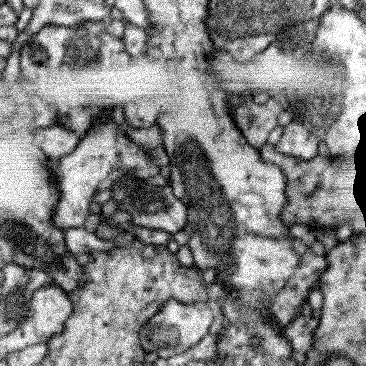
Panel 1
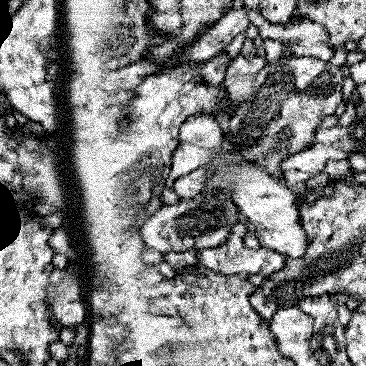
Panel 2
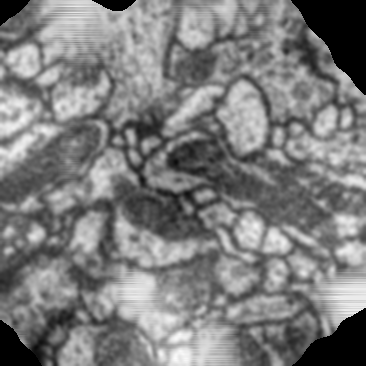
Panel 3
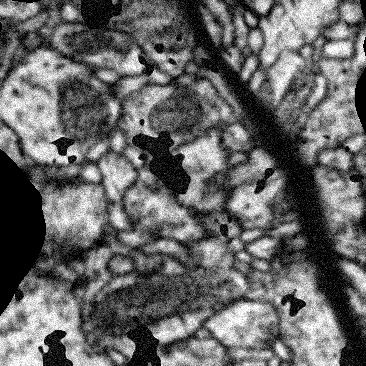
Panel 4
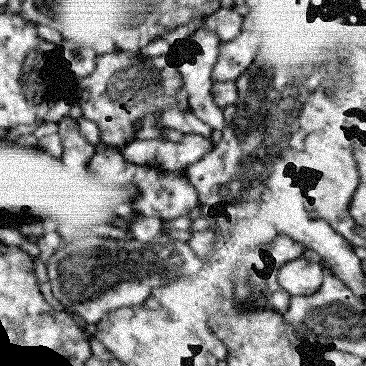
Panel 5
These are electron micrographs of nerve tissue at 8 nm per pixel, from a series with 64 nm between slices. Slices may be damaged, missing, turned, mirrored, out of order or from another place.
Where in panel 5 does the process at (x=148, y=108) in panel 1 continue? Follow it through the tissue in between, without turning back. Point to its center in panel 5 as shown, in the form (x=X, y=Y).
(x=223, y=94)

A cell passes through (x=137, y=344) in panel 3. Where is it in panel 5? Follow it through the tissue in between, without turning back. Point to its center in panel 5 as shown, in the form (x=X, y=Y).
(x=15, y=76)

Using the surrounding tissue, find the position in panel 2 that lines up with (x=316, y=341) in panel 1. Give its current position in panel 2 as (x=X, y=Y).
(x=45, y=319)

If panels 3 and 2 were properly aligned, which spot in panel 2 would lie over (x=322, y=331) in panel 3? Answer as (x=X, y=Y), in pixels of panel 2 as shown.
(x=216, y=5)

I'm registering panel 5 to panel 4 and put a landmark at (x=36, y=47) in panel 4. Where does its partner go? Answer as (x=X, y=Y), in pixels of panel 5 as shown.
(x=10, y=5)

